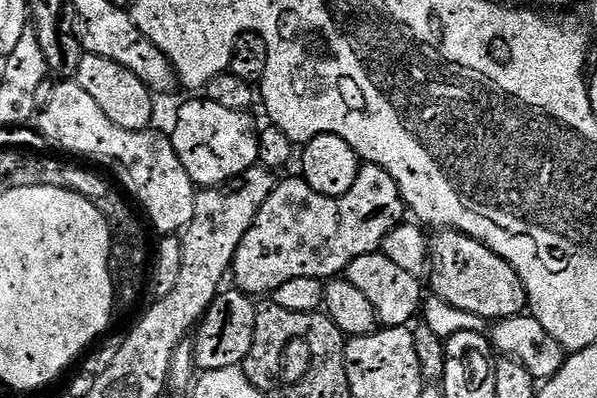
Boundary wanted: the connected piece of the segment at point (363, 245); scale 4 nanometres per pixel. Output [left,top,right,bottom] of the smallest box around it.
[230,164,406,296]

